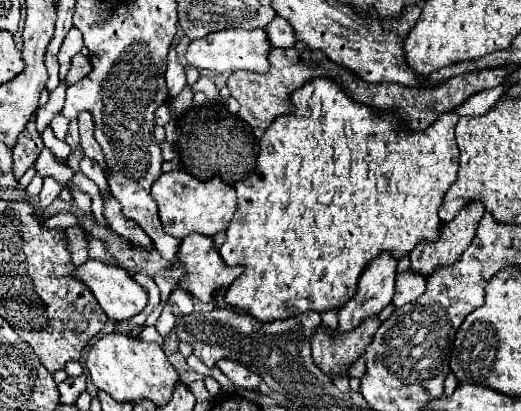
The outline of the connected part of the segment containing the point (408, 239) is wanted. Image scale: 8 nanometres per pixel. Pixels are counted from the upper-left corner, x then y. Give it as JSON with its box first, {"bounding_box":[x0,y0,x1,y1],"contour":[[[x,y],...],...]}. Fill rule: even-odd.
{"bounding_box":[220,77,458,323],"contour":[[[314,77],[310,83],[306,83],[298,91],[294,91],[292,105],[296,107],[296,113],[278,117],[260,137],[260,153],[258,153],[254,171],[246,179],[242,179],[234,185],[236,195],[238,195],[238,209],[234,213],[234,221],[232,221],[230,229],[226,231],[226,241],[220,247],[220,255],[226,265],[230,265],[230,267],[242,265],[244,267],[244,273],[224,293],[224,301],[230,307],[244,309],[248,315],[252,315],[260,323],[286,319],[286,317],[300,315],[306,311],[324,313],[330,309],[340,309],[340,307],[344,307],[346,301],[350,301],[356,295],[358,279],[360,279],[362,271],[366,269],[366,265],[370,263],[370,259],[376,259],[382,251],[388,251],[390,257],[400,261],[402,257],[410,255],[416,245],[420,245],[424,241],[434,243],[440,235],[438,209],[440,209],[442,199],[446,195],[446,189],[450,189],[450,185],[456,181],[456,173],[458,173],[458,145],[454,139],[454,127],[458,123],[458,117],[452,111],[438,117],[428,129],[414,133],[414,131],[404,129],[394,115],[386,113],[386,115],[378,117],[366,105],[362,105],[362,103],[358,105],[330,77]]]}

